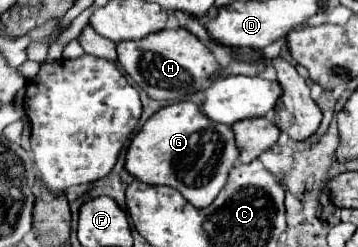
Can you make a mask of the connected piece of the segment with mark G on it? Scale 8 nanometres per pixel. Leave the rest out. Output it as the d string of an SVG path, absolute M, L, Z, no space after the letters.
M203 91L191 99L168 105L154 113L132 137L126 151L126 169L132 177L148 185L168 185L178 189L192 205L206 207L226 183L230 169L238 161L238 147L230 125L210 121L202 113Z

